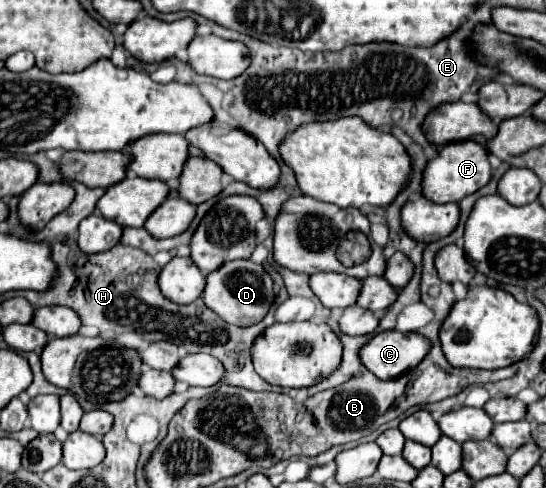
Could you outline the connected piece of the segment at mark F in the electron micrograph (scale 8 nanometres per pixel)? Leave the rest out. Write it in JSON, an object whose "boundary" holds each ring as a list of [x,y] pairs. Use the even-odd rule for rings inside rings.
{"boundary":[[[456,141],[442,147],[438,157],[430,159],[424,171],[424,197],[434,203],[458,203],[466,195],[476,193],[480,187],[484,187],[492,177],[492,167],[488,163],[488,149],[482,143],[476,141]]]}

